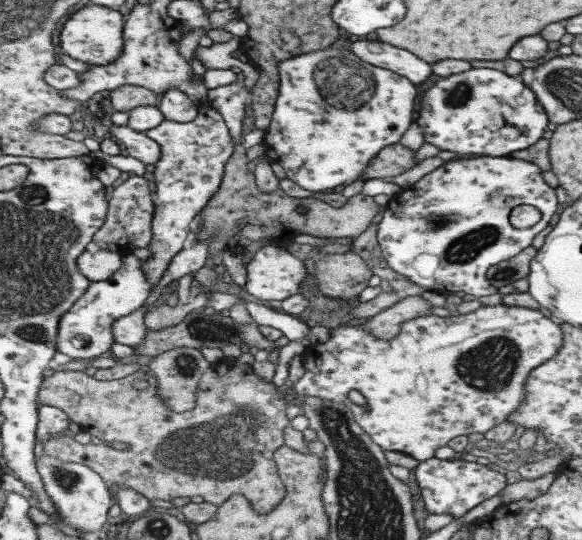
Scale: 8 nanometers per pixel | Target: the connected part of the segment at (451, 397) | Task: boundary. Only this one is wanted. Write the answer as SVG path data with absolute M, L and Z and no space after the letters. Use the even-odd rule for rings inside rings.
M499 292L490 294L490 296L479 296L476 299L482 302L482 306L478 310L451 317L448 315L450 308L444 309L443 307L432 305L432 315L406 321L401 325L400 336L396 336L392 340L382 340L382 338L374 337L374 334L370 333L370 330L365 328L364 325L346 327L343 324L338 325L338 329L334 328L331 330L331 336L324 344L310 343L305 350L303 356L305 358L306 374L294 385L295 391L300 396L317 397L333 401L335 404L347 405L357 418L358 424L367 433L370 433L376 444L386 450L395 450L396 452L408 454L420 463L433 459L436 456L436 450L446 446L454 436L487 433L508 420L511 415L522 408L522 402L526 400L526 394L528 394L525 388L528 387L530 375L542 365L548 363L554 355L558 354L558 351L562 348L562 336L560 336L560 328L554 322L550 322L550 318L544 316L539 309L505 305ZM352 390L357 390L364 396L369 410L354 404L348 398Z

